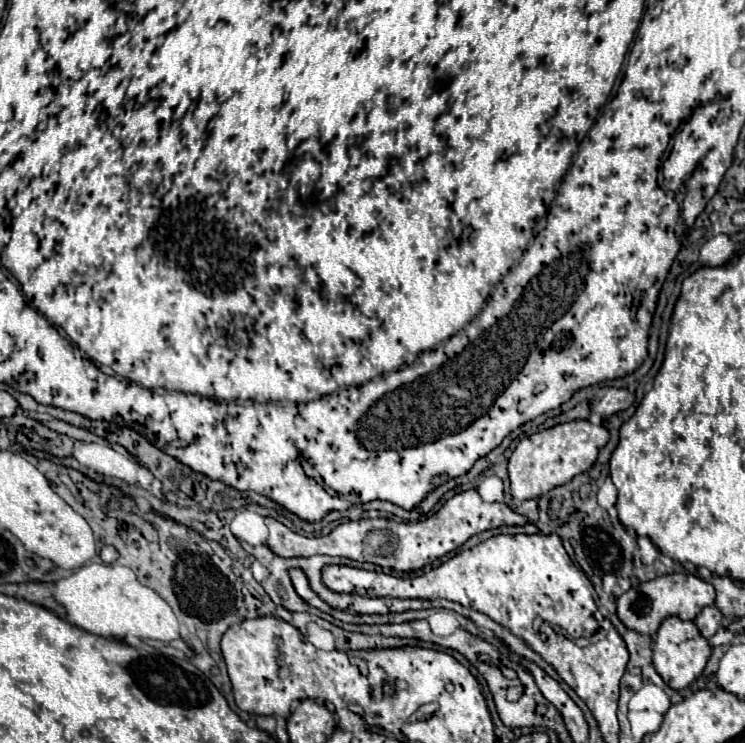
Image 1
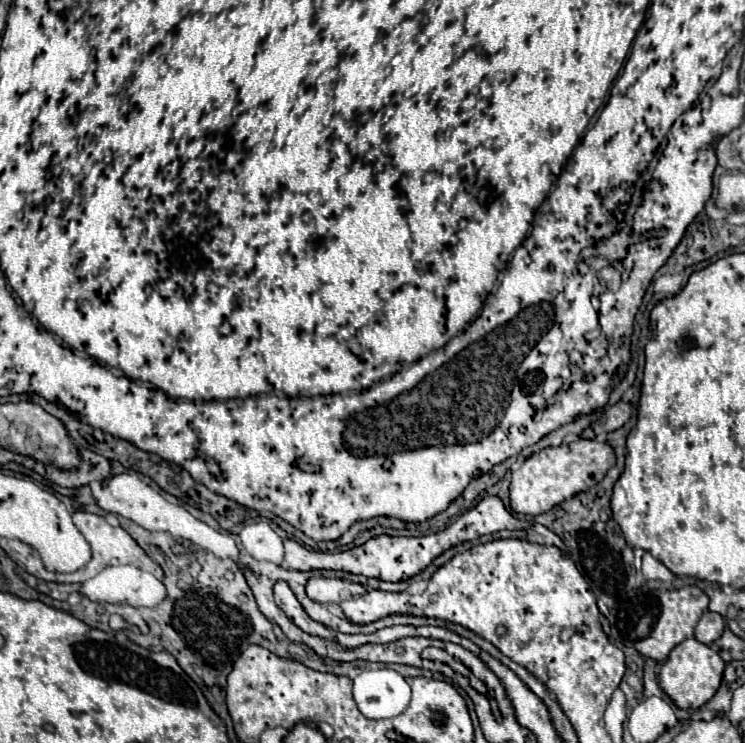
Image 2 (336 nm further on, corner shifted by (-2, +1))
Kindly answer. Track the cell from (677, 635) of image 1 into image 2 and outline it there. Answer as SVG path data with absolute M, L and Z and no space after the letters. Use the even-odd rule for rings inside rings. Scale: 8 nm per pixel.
M688 638L680 642L668 656L668 660L662 664L662 672L658 676L660 688L670 696L670 700L682 708L682 710L696 710L714 696L718 690L718 684L722 682L722 672L724 672L724 660L720 658L718 652L708 648L706 644L698 642L696 638Z

